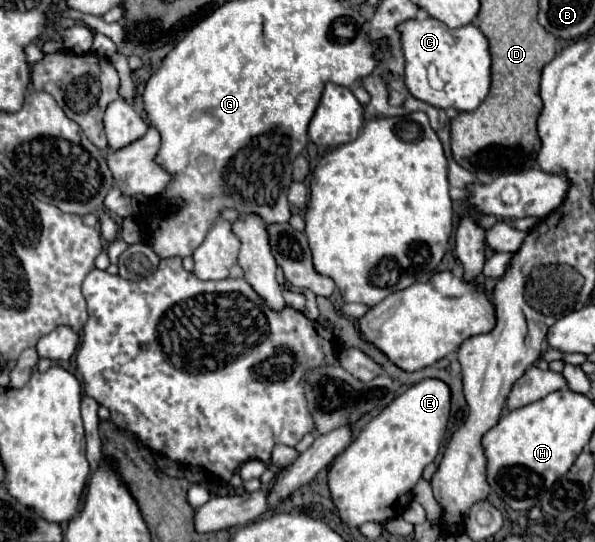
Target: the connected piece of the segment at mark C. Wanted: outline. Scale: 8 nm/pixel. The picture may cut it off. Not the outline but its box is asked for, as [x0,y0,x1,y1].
[400,17,492,113]

